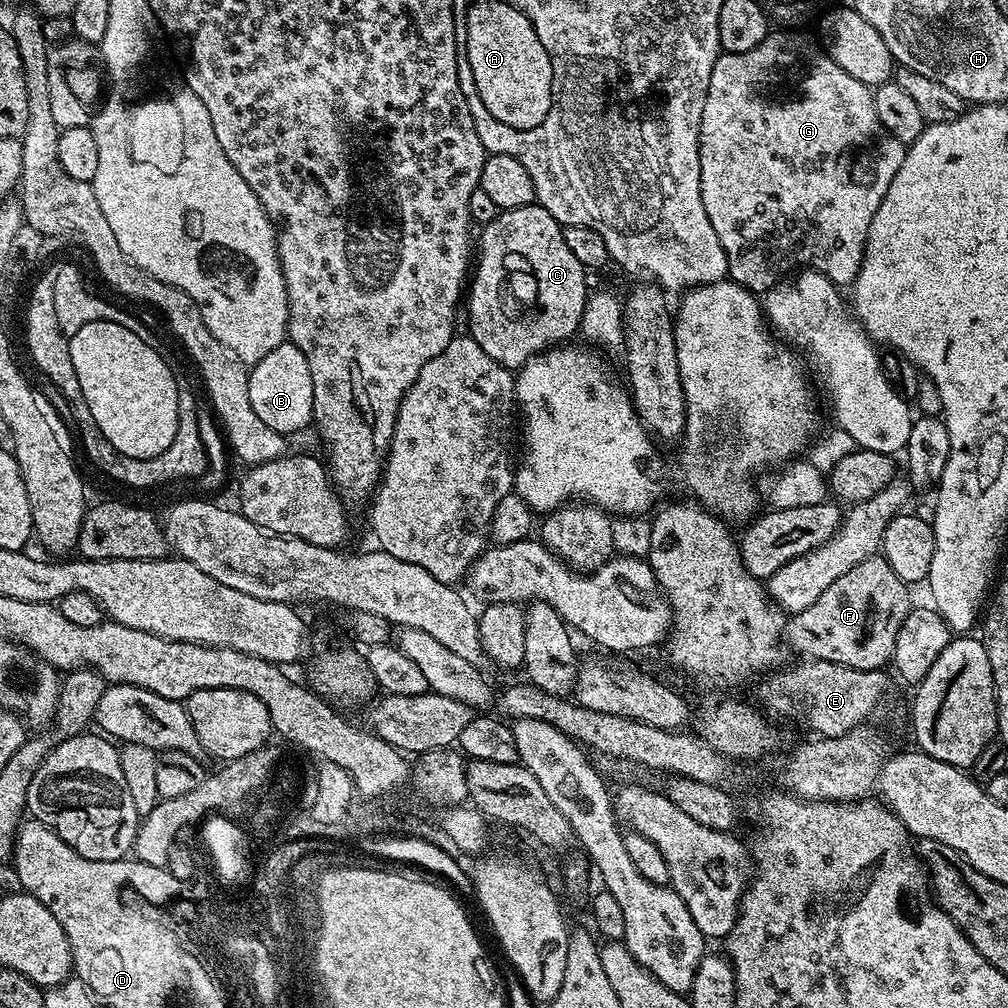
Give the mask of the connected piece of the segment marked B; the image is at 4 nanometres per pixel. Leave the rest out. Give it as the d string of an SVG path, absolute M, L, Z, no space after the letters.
M291 342L278 345L266 358L262 358L258 363L251 365L248 374L248 397L250 406L270 430L278 430L285 434L300 432L304 427L312 424L312 407L314 406L314 382L310 378L310 362L306 362L306 354L298 350Z

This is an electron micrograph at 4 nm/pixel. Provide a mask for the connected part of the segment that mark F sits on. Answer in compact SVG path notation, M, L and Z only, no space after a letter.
M877 554L866 558L865 561L859 562L852 570L847 570L846 574L842 574L840 578L835 579L833 583L806 610L795 613L787 621L786 624L786 644L789 649L792 648L796 652L801 652L801 657L811 658L813 660L825 660L826 662L834 662L838 666L850 666L854 670L870 670L875 672L883 669L889 661L891 661L894 654L894 642L898 642L898 630L902 630L902 622L906 622L909 612L912 611L913 601L908 601L908 592L910 592L909 585L902 582L902 578L898 578L898 574L894 574L894 570L890 570L890 562L886 562L883 555Z

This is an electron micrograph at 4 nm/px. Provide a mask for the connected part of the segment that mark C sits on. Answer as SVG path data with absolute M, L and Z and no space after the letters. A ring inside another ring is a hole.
M533 202L521 208L501 211L494 222L483 225L480 236L480 261L475 261L474 275L470 280L472 293L467 293L468 328L471 338L494 358L503 368L518 370L536 353L553 346L563 345L572 335L580 332L580 323L584 317L584 307L588 305L590 287L584 281L586 270L578 258L574 258L566 246L564 229L545 208ZM504 287L524 308L532 312L504 312Z

